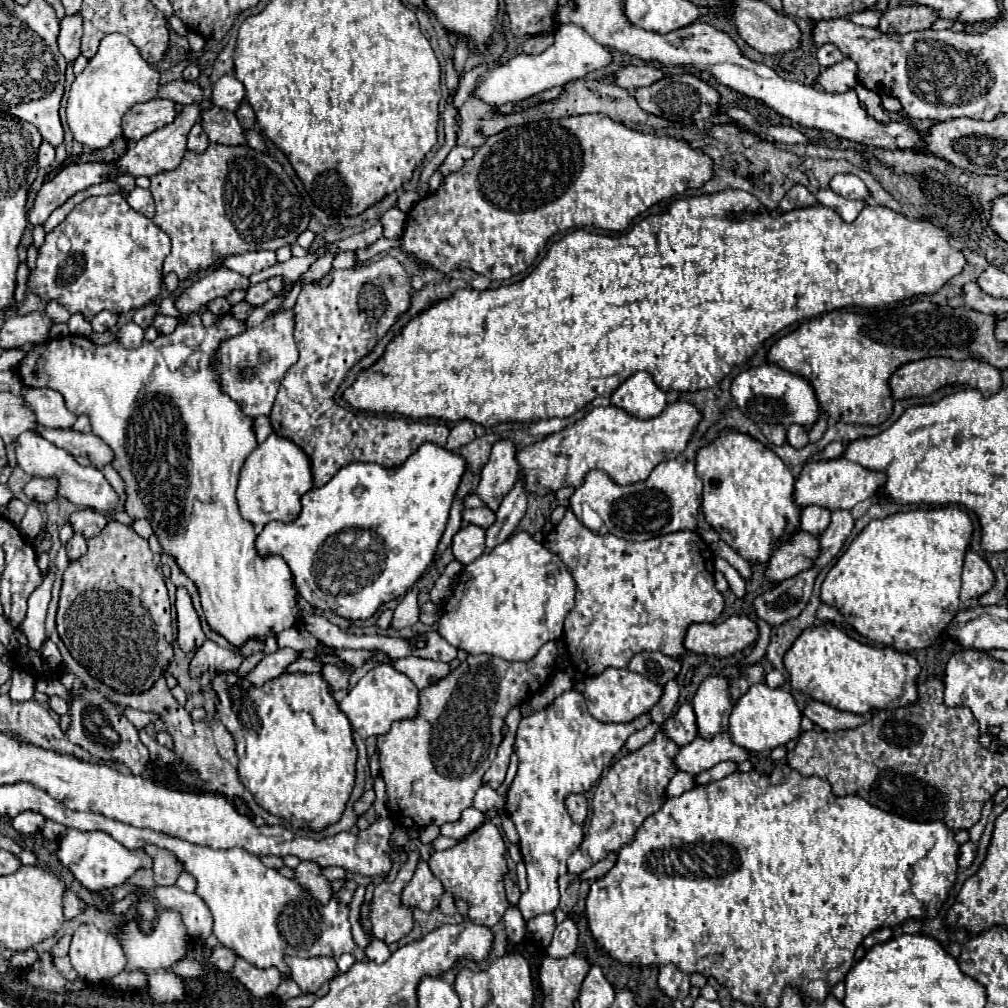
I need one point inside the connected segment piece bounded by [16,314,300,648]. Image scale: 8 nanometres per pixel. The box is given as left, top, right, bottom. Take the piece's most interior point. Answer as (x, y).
(190, 501)

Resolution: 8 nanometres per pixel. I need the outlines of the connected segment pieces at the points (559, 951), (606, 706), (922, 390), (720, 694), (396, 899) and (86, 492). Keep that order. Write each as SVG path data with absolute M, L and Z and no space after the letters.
M566 918L562 924L556 926L554 938L552 938L550 946L546 948L546 954L552 958L566 958L576 950L576 946L578 946L576 924L570 918Z
M606 668L598 676L588 676L584 680L584 698L588 704L588 712L600 722L630 722L636 716L648 712L662 696L662 686L642 678L636 672Z
M922 358L922 360L906 362L890 376L890 390L892 390L892 396L898 400L912 398L912 396L928 396L948 384L964 384L980 390L982 394L996 394L1002 386L1002 380L1000 380L1000 370L996 370L994 366L988 366L988 362L980 362L974 358L966 358L966 360Z
M710 676L698 688L694 700L694 714L700 738L714 738L728 730L728 716L732 712L732 698L728 694L728 680Z
M410 852L408 862L398 872L398 878L394 882L382 882L374 888L374 898L370 902L372 934L384 940L386 944L400 942L414 926L412 910L406 910L406 906L400 900L400 894L406 882L410 880L418 860L420 860L420 854Z
M32 430L18 436L18 440L16 440L16 460L18 460L18 466L34 478L56 478L58 480L58 496L66 498L68 502L72 502L76 506L94 508L96 512L106 512L108 514L108 512L112 512L112 508L118 502L116 492L112 490L112 486L106 482L104 474L98 468L80 466L70 452L50 444L48 440L44 440L42 436L38 436Z

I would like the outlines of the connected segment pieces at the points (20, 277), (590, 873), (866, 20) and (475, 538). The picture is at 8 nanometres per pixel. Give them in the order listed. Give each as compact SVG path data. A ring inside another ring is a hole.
M22 263L18 267L17 277L16 277L16 308L20 306L20 302L24 300L24 290L27 287L27 279L30 270L27 264Z
M608 852L606 860L596 862L590 870L586 870L586 872L580 876L580 880L598 880L598 878L602 878L614 864L616 864L616 852Z
M864 10L864 12L856 12L850 16L850 20L854 24L860 24L860 26L870 26L870 28L876 28L878 22L880 22L880 12L874 12L874 10Z
M470 524L466 528L460 528L452 538L454 558L460 564L474 562L478 556L484 554L484 540L486 540L486 534L480 526Z

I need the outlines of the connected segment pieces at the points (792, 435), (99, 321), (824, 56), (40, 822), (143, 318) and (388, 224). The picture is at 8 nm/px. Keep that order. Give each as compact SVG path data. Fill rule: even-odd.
M792 424L788 428L788 444L792 444L794 448L802 448L808 444L808 430L804 426Z
M100 312L98 316L92 318L90 324L94 332L106 332L106 330L116 328L116 322L118 322L118 316L114 312Z
M824 44L820 46L818 50L818 62L822 68L828 68L828 66L834 66L838 62L844 60L844 54L834 46L834 44Z
M22 812L18 814L14 820L12 820L14 828L18 832L24 832L24 834L36 834L42 830L44 826L44 818L42 814L36 814L36 812Z
M150 302L150 304L146 304L146 306L142 306L142 308L138 308L136 312L134 312L134 322L140 326L140 328L148 328L150 324L152 324L152 320L154 320L154 316L158 314L158 302Z
M392 208L388 210L382 218L380 218L382 226L384 226L384 236L386 238L398 238L402 236L402 230L404 230L404 222L406 222L406 214L398 208Z

